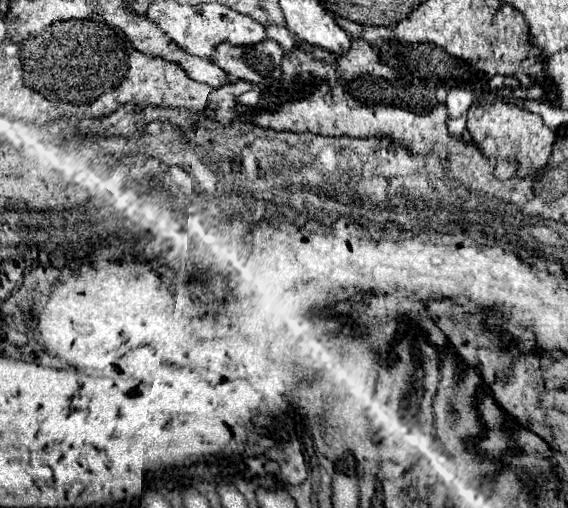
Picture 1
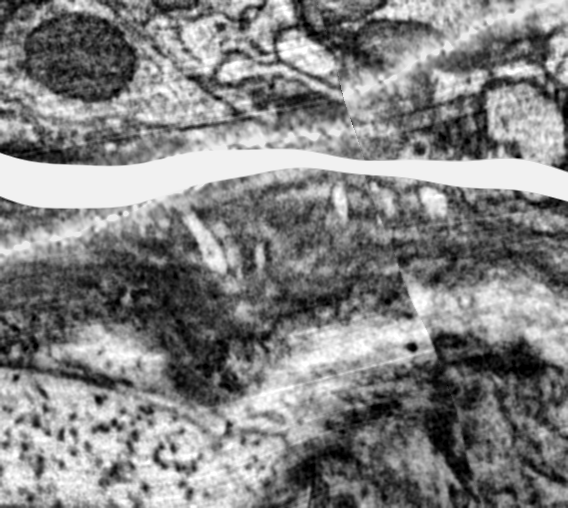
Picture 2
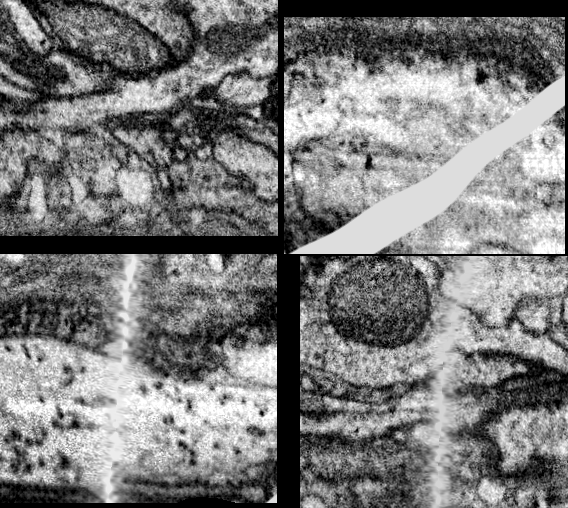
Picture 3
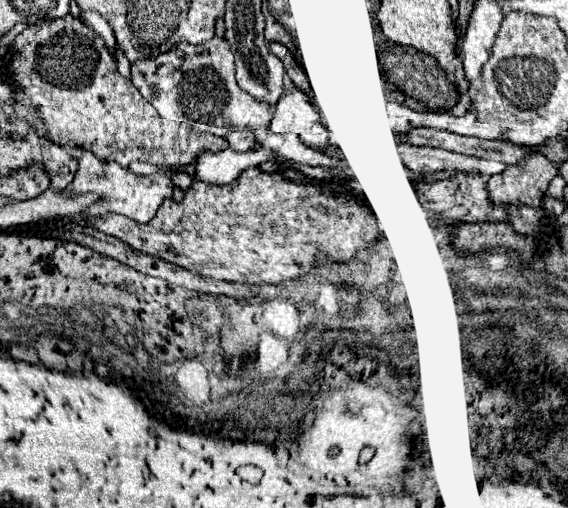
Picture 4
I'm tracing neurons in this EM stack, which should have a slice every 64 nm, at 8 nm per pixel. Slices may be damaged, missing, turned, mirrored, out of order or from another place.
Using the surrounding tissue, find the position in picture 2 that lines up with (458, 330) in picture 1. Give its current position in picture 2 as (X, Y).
(477, 347)

